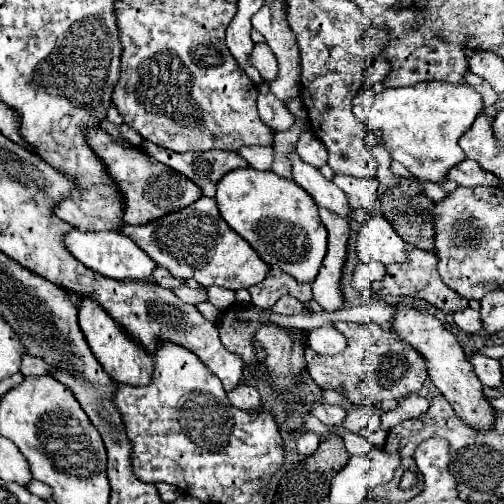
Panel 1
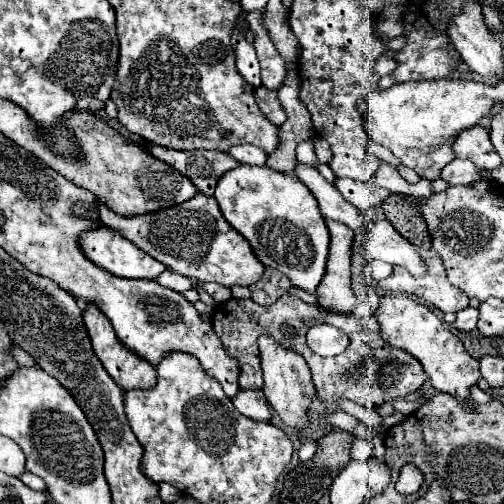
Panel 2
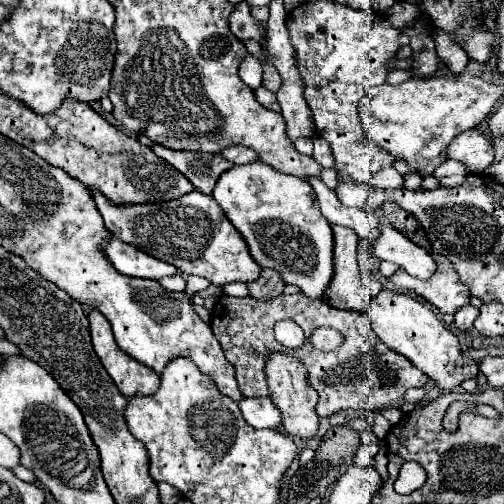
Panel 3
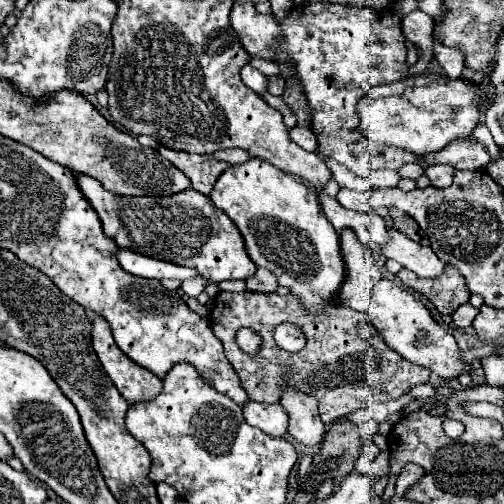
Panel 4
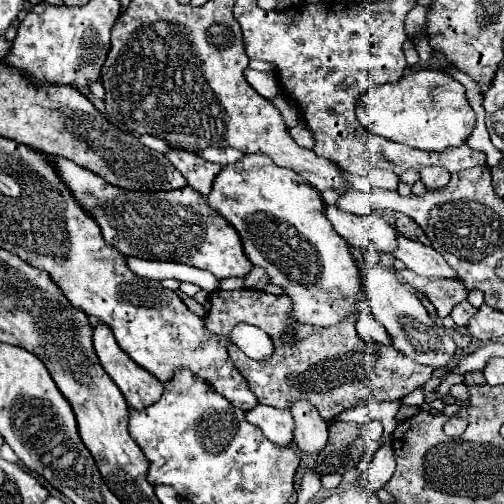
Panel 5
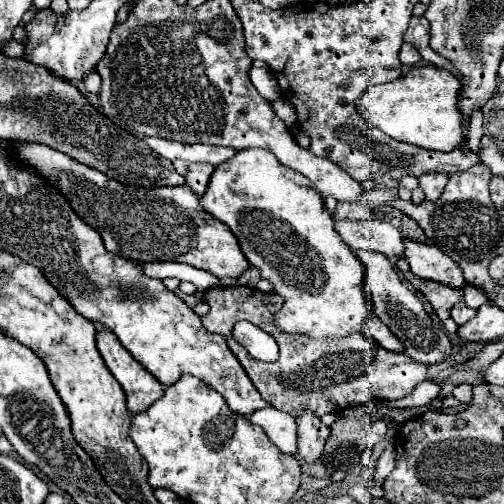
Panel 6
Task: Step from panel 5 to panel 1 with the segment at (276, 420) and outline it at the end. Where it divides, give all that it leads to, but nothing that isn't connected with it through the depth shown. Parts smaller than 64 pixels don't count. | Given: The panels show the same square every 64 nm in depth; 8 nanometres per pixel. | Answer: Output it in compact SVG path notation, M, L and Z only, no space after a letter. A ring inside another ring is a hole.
M240 384L238 388L234 388L228 394L228 398L230 398L230 404L240 410L260 410L262 408L260 392L248 384Z

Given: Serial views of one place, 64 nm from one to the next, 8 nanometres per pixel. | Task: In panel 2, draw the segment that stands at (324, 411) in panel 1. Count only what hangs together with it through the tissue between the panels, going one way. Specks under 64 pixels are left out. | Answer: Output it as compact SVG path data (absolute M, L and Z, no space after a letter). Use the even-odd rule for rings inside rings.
M336 410L336 412L330 414L326 420L328 420L332 426L342 428L342 430L348 430L348 432L354 432L354 430L358 428L358 424L360 424L356 418L352 418L350 414L346 414L346 412L342 412L342 410Z

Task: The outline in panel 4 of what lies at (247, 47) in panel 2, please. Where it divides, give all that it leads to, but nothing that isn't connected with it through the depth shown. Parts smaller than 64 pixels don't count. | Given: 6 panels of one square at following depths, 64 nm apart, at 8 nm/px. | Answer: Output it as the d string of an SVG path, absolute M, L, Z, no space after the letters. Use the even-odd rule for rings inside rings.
M244 66L242 68L242 80L248 88L252 88L258 94L266 94L268 92L268 76L260 74L258 70L254 70L252 66Z

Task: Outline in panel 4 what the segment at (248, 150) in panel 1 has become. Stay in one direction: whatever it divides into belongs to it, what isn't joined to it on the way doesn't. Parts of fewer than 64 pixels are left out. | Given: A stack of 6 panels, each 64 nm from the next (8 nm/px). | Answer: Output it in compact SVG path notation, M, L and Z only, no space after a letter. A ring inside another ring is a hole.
M240 148L218 150L218 152L210 154L210 156L212 156L212 158L216 158L216 160L222 160L222 162L228 162L228 164L242 164L242 162L246 162L246 160L250 158L250 154L248 154L248 152L244 152L244 150L240 150Z

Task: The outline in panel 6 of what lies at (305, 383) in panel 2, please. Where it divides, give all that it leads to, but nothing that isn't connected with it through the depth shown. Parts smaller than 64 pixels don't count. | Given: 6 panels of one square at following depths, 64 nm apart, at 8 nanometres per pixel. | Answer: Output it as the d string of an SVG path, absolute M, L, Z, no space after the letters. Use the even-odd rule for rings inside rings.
M302 412L300 418L296 418L296 422L298 422L298 456L310 464L322 460L330 428L322 424L318 416L312 416L312 412Z

